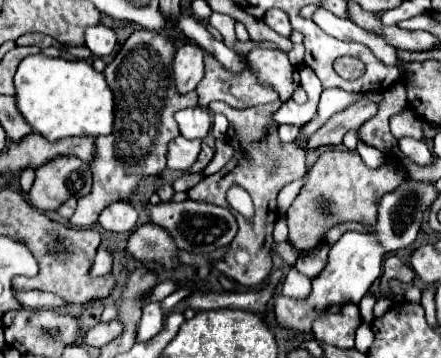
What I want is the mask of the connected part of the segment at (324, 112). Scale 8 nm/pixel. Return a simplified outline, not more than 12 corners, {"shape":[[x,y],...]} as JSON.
{"shape":[[323,90],[317,118],[301,128],[309,138],[343,106],[365,94],[345,94],[343,90]]}

